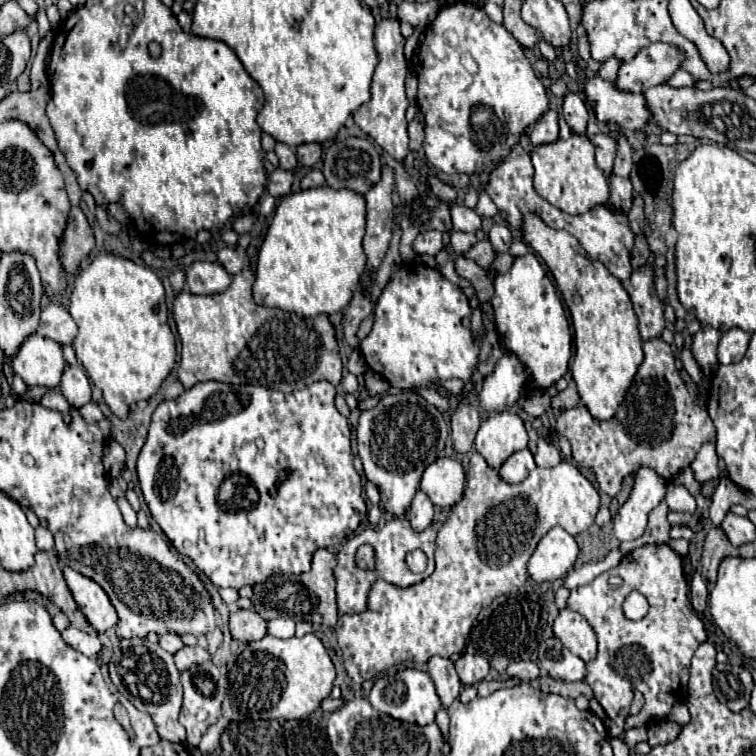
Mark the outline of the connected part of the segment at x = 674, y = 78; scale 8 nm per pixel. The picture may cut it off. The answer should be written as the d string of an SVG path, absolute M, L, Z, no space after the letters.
M677 69L669 79L667 79L667 85L671 87L691 87L695 83L695 79L691 75L687 75L687 71L683 69Z

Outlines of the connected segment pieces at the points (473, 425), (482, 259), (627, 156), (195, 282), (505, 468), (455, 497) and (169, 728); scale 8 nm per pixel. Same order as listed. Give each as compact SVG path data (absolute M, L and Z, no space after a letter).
M461 403L459 409L451 413L451 437L457 453L463 455L473 449L479 425L481 425L479 411L473 409L471 405Z
M483 239L479 241L477 245L473 245L467 253L465 253L469 259L473 259L479 267L483 269L489 269L489 265L493 263L493 259L499 257L499 253L493 249L493 245L489 243L489 239Z
M619 135L619 139L617 139L617 157L615 157L613 173L619 175L619 177L629 177L631 165L633 165L633 149L631 149L631 143L627 141L625 135Z
M195 261L187 269L187 287L195 295L213 295L221 293L229 287L231 275L219 267L219 263L209 261Z
M521 451L513 453L513 455L501 465L499 473L501 473L501 477L503 477L505 481L509 481L509 483L521 483L521 481L529 475L527 461L525 461L523 453L521 453Z
M439 457L431 463L423 477L419 489L431 499L433 505L451 507L463 497L465 487L465 469L459 461L449 457Z
M123 639L109 661L109 675L123 697L127 697L139 711L151 715L161 739L185 743L185 729L177 721L183 703L183 687L179 681L179 671L173 663L173 655L149 639Z

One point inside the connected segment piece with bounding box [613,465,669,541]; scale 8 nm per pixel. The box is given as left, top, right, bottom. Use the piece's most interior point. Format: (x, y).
(649, 489)

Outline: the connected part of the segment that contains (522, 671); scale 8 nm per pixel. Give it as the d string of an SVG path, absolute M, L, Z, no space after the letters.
M515 661L507 667L509 677L517 677L521 681L531 681L539 677L539 667L533 661Z

